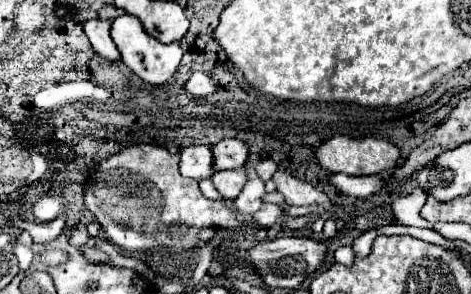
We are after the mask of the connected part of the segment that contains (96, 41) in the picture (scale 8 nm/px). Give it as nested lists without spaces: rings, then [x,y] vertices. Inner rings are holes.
[[[92,19],[92,21],[84,23],[84,33],[90,39],[94,53],[98,53],[100,57],[104,57],[108,61],[118,61],[120,53],[116,51],[116,45],[110,37],[110,25],[112,25],[112,21]]]

